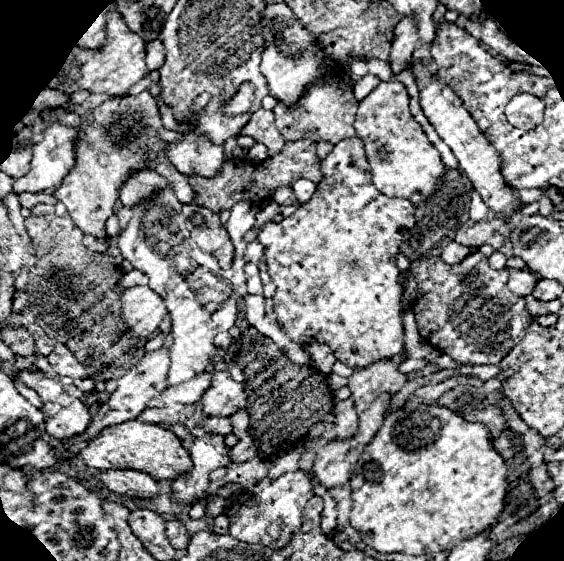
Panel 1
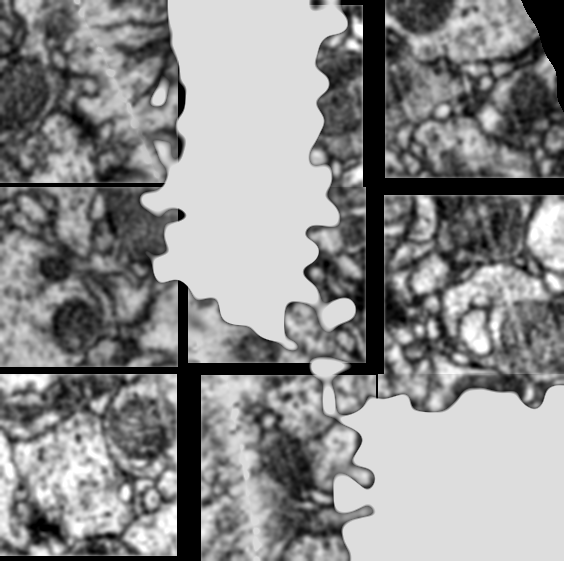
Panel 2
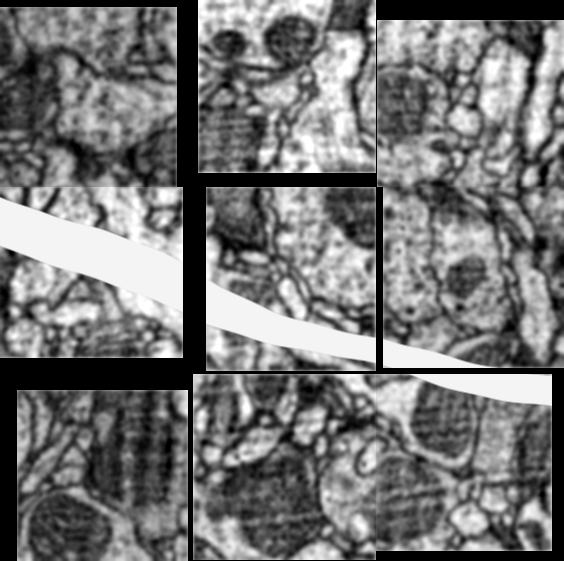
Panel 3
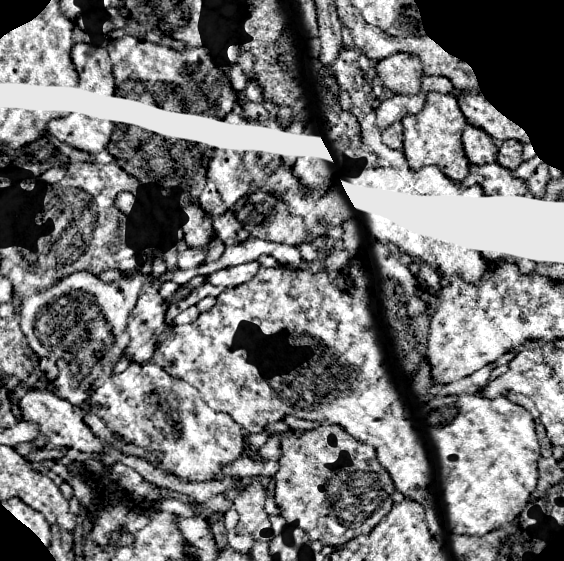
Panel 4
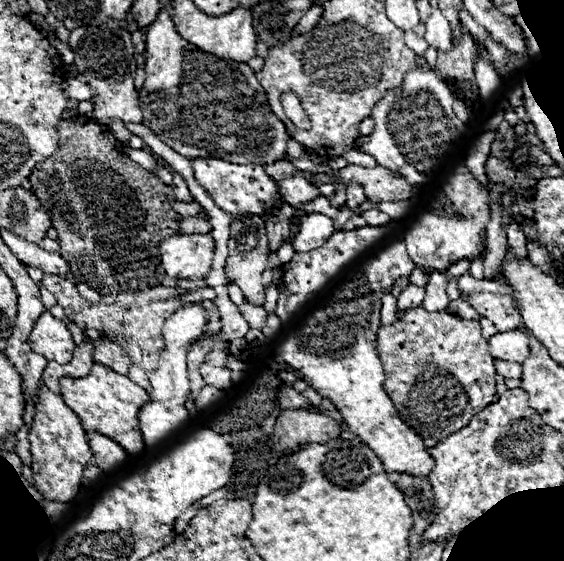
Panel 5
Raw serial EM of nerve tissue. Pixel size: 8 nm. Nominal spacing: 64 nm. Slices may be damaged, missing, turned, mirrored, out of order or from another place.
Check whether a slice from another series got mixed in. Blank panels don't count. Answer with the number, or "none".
none

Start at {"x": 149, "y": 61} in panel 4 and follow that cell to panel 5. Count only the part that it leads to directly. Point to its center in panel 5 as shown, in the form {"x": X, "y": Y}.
{"x": 201, "y": 105}

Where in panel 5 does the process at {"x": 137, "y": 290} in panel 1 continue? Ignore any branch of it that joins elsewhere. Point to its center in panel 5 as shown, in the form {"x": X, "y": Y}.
{"x": 188, "y": 255}

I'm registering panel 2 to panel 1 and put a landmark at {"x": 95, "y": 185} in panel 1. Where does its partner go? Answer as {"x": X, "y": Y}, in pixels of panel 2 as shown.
{"x": 456, "y": 152}

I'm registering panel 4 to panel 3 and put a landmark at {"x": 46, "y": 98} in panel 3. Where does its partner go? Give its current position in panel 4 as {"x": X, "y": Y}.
{"x": 544, "y": 282}

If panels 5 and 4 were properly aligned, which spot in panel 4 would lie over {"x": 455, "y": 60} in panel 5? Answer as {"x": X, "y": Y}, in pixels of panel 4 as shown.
{"x": 2, "y": 343}

